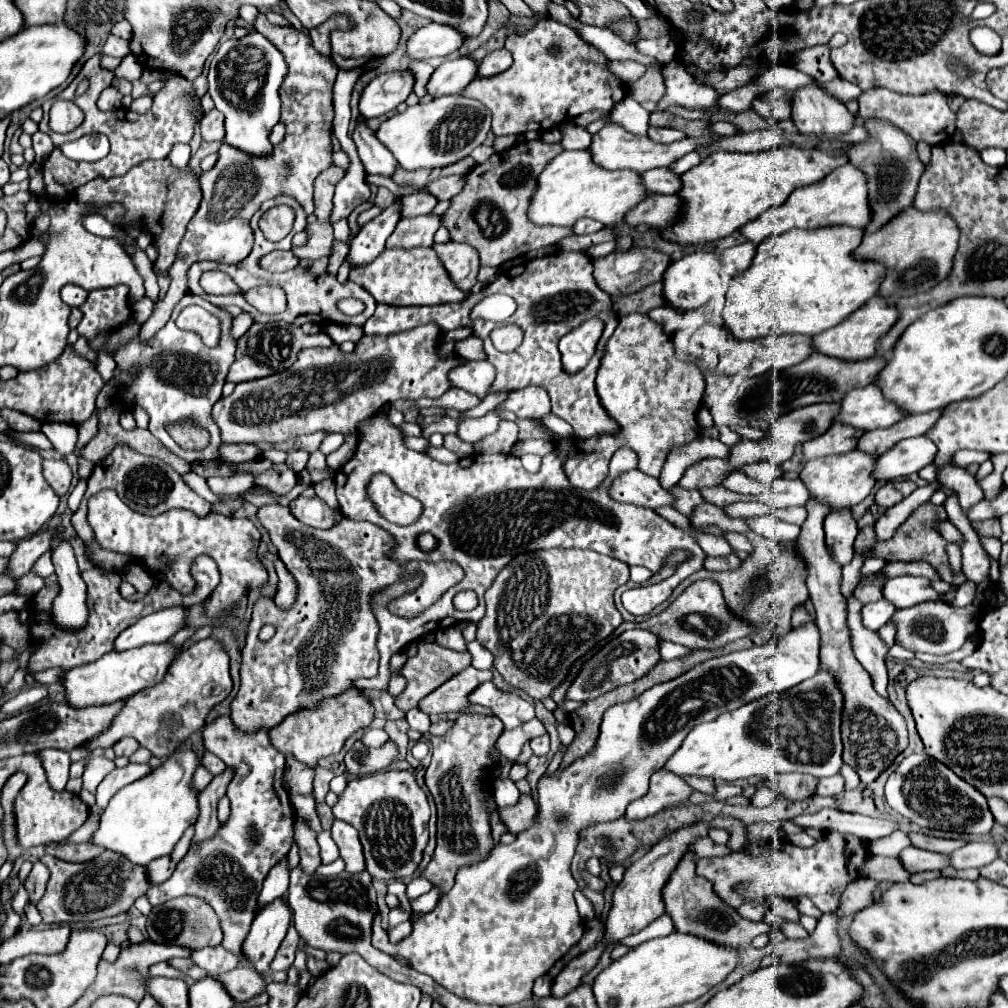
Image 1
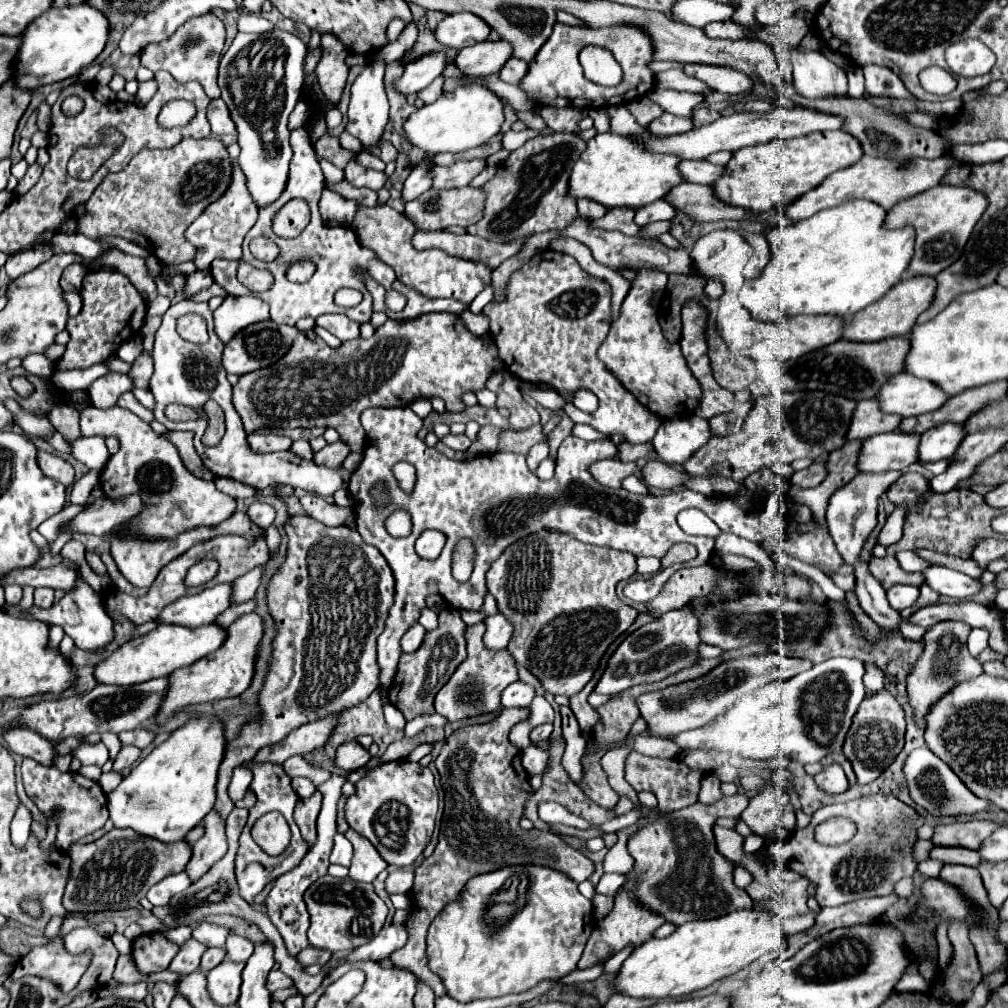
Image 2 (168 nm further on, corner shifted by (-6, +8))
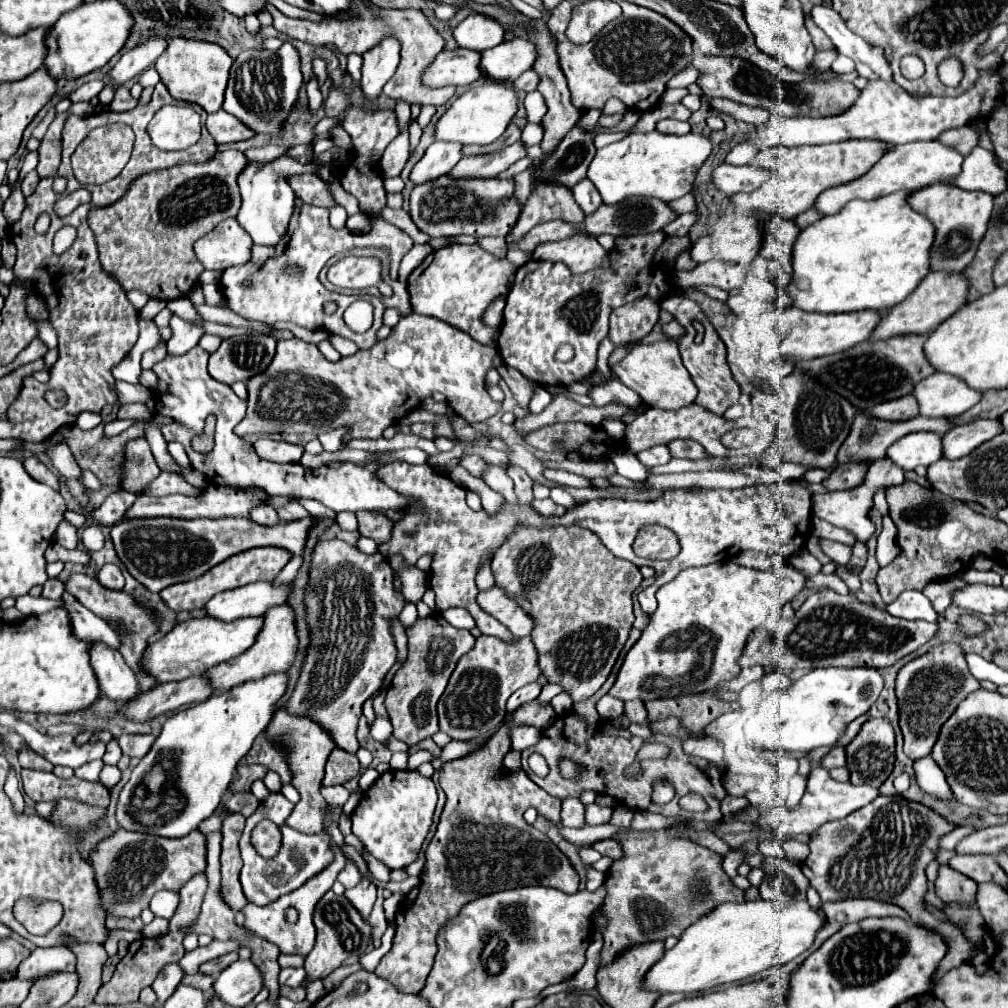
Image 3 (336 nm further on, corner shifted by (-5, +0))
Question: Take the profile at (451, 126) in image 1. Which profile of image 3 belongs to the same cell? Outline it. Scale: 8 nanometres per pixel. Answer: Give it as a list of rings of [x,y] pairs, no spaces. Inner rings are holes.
[[[496,82],[472,86],[468,92],[458,96],[454,104],[450,104],[448,110],[438,118],[434,126],[434,140],[450,140],[462,146],[492,144],[504,134],[508,122],[516,114],[516,108],[518,108],[518,100],[512,88]]]

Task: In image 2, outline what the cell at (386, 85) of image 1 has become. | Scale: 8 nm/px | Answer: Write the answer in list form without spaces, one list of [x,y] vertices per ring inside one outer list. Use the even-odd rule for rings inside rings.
[[[431,52],[413,62],[409,62],[397,80],[397,90],[403,94],[417,94],[419,90],[427,88],[437,76],[443,74],[447,68],[447,54],[445,52]]]

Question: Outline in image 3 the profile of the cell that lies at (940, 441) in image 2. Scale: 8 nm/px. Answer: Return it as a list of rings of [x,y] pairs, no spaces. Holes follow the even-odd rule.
[[[974,420],[962,426],[954,426],[950,432],[946,432],[946,436],[942,436],[944,458],[958,460],[996,434],[1000,434],[1000,420]]]

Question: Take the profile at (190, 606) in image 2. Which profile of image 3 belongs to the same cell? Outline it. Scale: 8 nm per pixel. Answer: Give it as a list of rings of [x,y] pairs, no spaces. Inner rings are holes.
[[[254,582],[212,596],[206,602],[204,610],[208,616],[214,616],[216,620],[222,622],[238,620],[246,616],[262,616],[266,608],[274,604],[284,604],[288,592],[290,592],[290,584],[276,588],[270,582]]]

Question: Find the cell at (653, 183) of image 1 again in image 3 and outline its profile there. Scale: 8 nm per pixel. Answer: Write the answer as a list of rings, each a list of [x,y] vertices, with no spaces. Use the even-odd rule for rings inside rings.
[[[720,164],[712,170],[712,184],[716,190],[724,194],[736,194],[736,192],[752,192],[766,180],[766,170],[750,168],[750,166],[730,166]]]

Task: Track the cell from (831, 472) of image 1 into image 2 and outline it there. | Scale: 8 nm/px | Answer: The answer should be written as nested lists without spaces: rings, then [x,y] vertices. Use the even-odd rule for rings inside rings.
[[[885,432],[871,436],[863,442],[859,456],[859,470],[865,472],[887,472],[905,470],[919,462],[919,434],[907,432]]]

